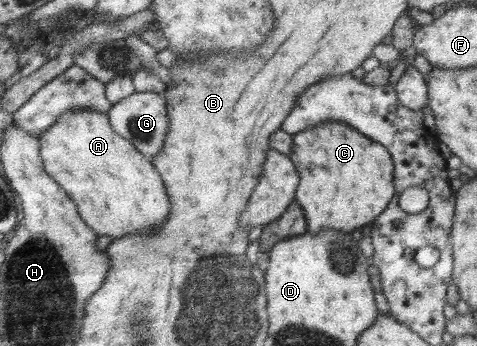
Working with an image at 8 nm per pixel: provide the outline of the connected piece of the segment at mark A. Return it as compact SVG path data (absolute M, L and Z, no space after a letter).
M74 110L57 119L39 141L46 172L68 193L77 204L82 219L101 235L118 239L142 230L159 230L168 215L166 185L152 159L144 156L124 136L120 136L109 120L109 114L96 110Z

